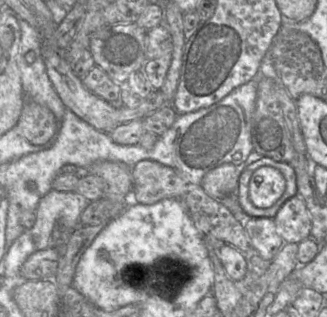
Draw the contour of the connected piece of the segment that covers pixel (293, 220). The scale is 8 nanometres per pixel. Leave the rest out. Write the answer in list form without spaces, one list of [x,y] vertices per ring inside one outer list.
[[[300,196],[288,199],[273,220],[277,234],[285,243],[299,244],[311,237],[311,218]]]

